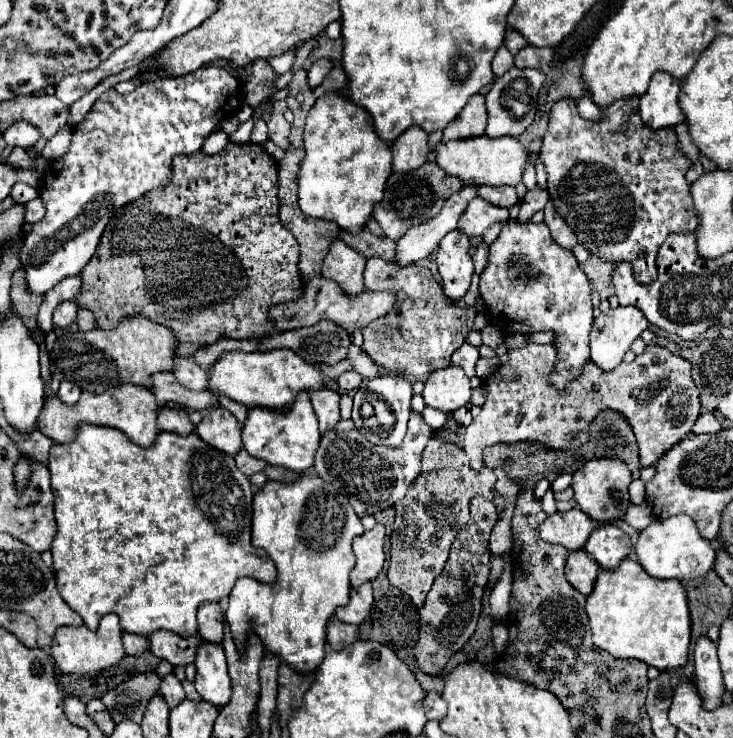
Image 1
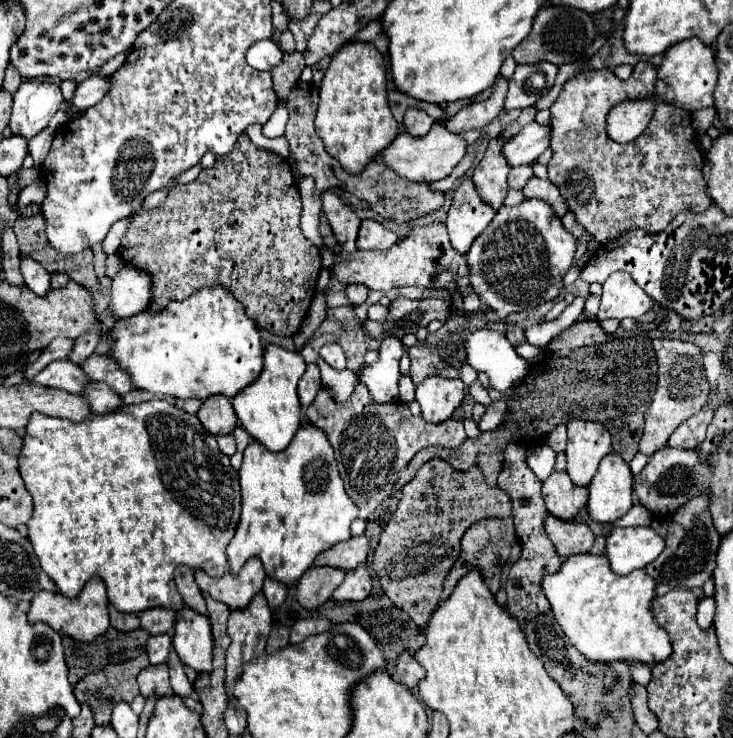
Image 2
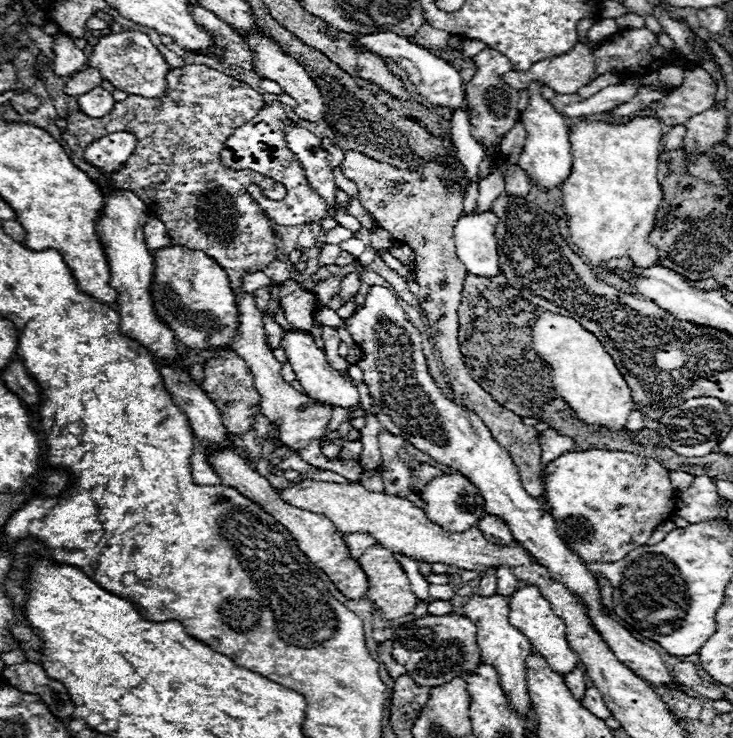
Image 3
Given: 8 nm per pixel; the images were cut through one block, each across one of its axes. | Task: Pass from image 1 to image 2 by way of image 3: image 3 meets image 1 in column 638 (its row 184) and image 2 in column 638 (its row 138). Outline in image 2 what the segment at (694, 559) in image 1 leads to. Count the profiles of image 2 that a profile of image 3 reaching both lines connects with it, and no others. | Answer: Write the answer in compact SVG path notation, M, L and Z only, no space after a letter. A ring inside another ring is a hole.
M652 526L614 528L606 536L606 556L616 574L646 568L664 550L664 538Z

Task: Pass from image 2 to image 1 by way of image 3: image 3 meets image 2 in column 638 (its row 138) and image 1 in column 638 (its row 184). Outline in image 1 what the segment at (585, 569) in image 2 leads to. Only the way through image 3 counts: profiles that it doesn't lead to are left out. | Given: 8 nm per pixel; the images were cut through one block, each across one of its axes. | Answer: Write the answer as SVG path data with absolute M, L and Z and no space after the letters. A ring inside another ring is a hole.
M624 560L616 570L600 570L594 592L586 600L586 612L590 618L594 644L610 652L614 658L636 658L658 670L680 668L688 662L692 618L688 608L688 594L680 580L656 580L644 572L640 562Z

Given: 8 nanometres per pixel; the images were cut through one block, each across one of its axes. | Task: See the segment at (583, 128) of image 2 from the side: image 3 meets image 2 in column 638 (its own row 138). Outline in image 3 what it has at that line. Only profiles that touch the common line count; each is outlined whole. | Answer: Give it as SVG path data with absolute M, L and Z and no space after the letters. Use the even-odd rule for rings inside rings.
M192 64L170 70L170 76L166 76L166 92L162 96L156 96L154 100L146 100L144 96L128 96L122 102L114 104L114 112L110 116L104 116L102 120L94 120L82 112L72 112L66 120L68 126L62 130L62 140L68 144L72 152L72 162L84 170L90 178L94 178L96 184L104 182L96 168L84 162L82 154L92 140L98 140L112 132L130 132L136 136L138 144L134 153L112 176L114 184L118 188L134 192L148 208L154 212L166 226L168 238L176 246L186 246L190 250L202 250L208 256L212 256L230 276L230 284L236 296L240 296L240 278L246 272L266 270L270 262L276 260L276 244L274 244L274 230L272 224L266 220L264 212L258 208L258 204L252 200L252 196L246 192L250 184L256 184L262 188L264 194L286 194L284 186L254 172L254 170L232 170L222 166L220 162L220 150L224 148L226 140L234 134L236 128L246 124L258 110L262 108L262 94L250 88L248 84L230 78L224 72L212 70L208 66Z

